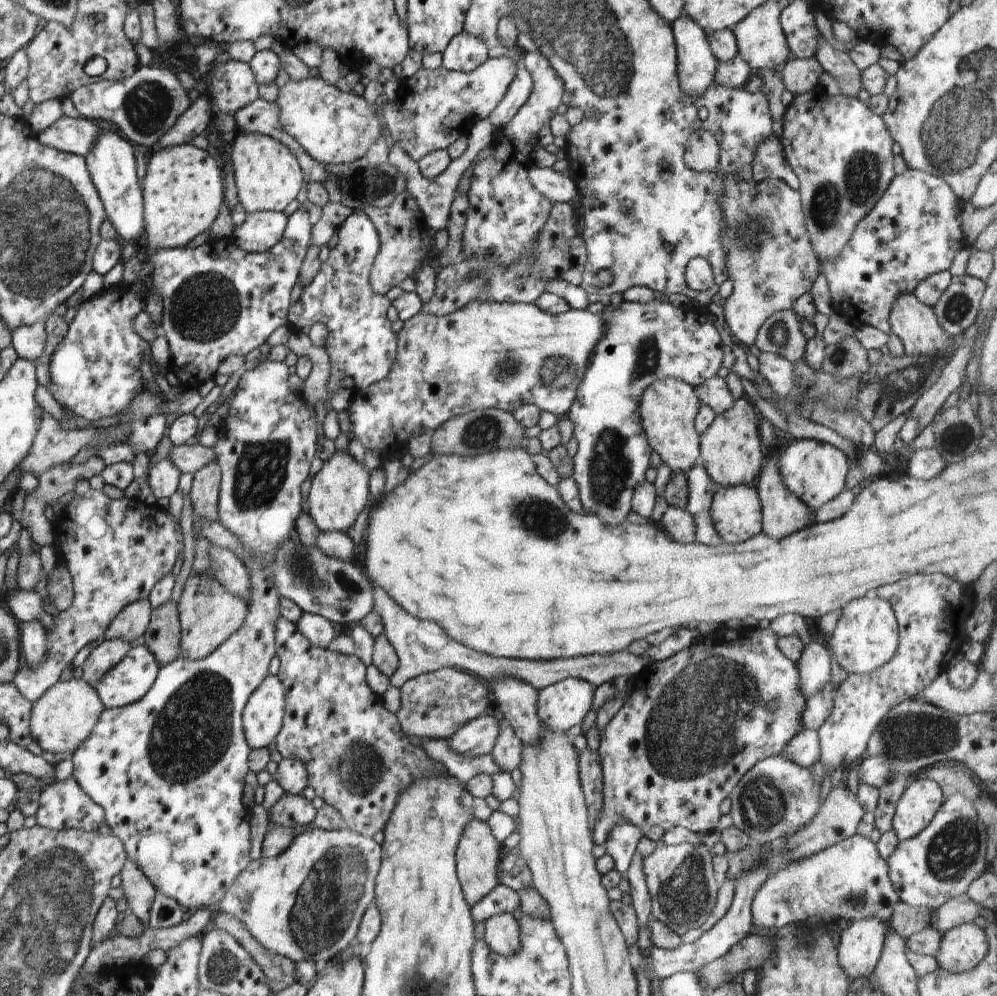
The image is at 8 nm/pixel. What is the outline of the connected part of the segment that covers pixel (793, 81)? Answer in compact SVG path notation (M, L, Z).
M792 56L781 68L780 74L785 89L794 96L811 92L819 84L824 70L815 56L811 58L795 58Z

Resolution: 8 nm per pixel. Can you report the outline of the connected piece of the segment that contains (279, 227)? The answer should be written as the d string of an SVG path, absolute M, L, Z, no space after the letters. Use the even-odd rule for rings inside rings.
M265 211L247 214L246 220L234 229L231 240L241 250L250 253L268 252L276 246L286 230L285 212Z

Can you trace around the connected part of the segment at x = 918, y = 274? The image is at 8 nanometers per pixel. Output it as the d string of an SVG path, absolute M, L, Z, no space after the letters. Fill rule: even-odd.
M908 169L896 175L874 209L856 226L850 241L834 262L826 261L822 274L827 276L832 309L844 316L855 328L869 325L892 335L889 317L900 294L913 292L932 274L949 271L954 256L966 246L962 232L962 200L940 176Z

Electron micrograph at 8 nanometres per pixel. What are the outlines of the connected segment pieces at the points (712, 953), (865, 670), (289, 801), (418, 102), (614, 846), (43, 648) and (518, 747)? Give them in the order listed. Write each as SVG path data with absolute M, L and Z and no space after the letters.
M754 866L754 870L746 870L746 874L742 874L740 878L736 878L734 900L730 906L730 910L726 915L707 932L704 932L696 942L692 944L681 943L678 948L674 950L662 950L656 946L652 946L645 955L642 970L644 976L648 980L663 980L675 973L694 972L697 973L702 966L719 960L725 956L730 950L742 941L742 938L749 936L755 932L753 927L753 920L751 916L751 903L753 902L756 892L760 890L762 884L769 878L768 868L762 866Z
M879 597L852 600L842 609L842 614L830 636L830 649L838 665L848 674L873 675L880 666L890 662L898 650L900 634L892 606Z
M284 793L269 811L271 822L280 824L284 830L313 824L316 812L318 812L311 801L302 798L301 795L288 795L287 793Z
M499 53L470 73L448 71L442 66L436 70L422 67L404 83L402 97L378 109L368 105L363 96L342 92L320 76L309 76L300 82L290 80L279 88L276 100L280 124L306 154L323 165L352 163L363 158L370 144L386 130L394 144L402 146L418 162L430 152L447 150L460 136L468 135L476 122L489 119L522 67L520 62Z
M622 819L610 830L606 840L606 853L614 860L615 870L621 876L627 876L628 868L643 836L640 828Z
M39 620L22 621L22 653L28 666L38 666L49 657L48 632Z
M500 721L499 728L500 733L491 752L492 758L494 758L498 767L502 768L502 771L511 773L511 771L520 767L524 745L507 721Z

